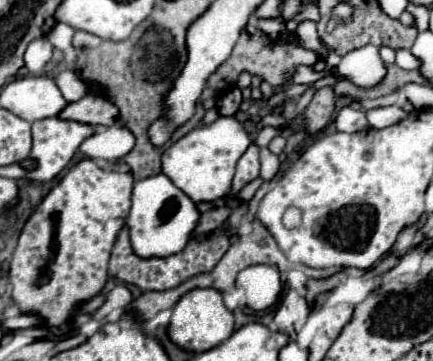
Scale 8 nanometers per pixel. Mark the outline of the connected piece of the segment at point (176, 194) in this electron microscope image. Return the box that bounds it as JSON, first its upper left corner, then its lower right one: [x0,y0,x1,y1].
[126,174,198,258]

